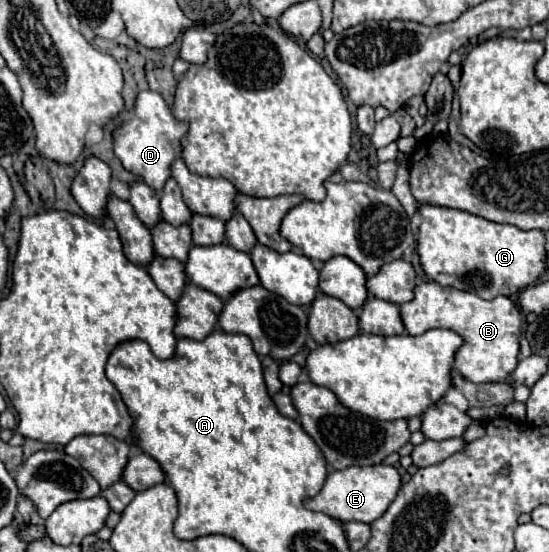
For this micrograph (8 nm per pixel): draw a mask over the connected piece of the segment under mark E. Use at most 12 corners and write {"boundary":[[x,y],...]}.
{"boundary":[[388,465],[330,471],[306,501],[340,521],[372,523],[402,487]]}

